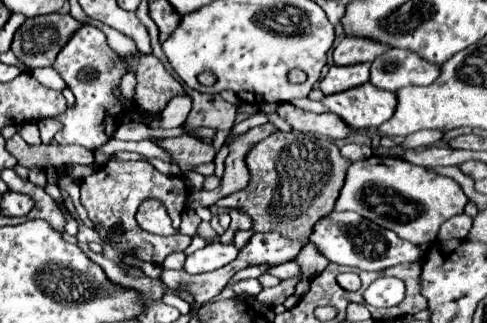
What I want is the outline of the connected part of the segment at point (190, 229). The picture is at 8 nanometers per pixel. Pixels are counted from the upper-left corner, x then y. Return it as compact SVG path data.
M188 209L182 217L182 223L180 223L180 231L184 235L190 235L190 237L196 237L196 229L198 229L198 223L200 223L200 217L196 217L196 213L192 209Z

